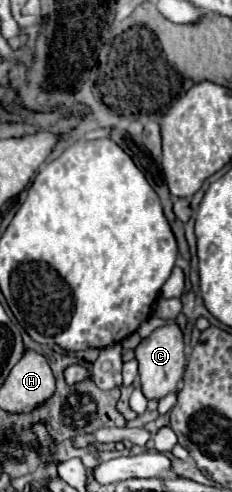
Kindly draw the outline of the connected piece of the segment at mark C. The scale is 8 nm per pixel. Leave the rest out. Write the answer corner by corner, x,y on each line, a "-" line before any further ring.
168,323
166,327
156,329
150,337
142,339
142,343
136,347
136,359
138,359
138,373
140,373
140,385
146,399
162,399
168,393
176,391
176,385
182,379
186,359
184,359
184,341
182,331
176,323

